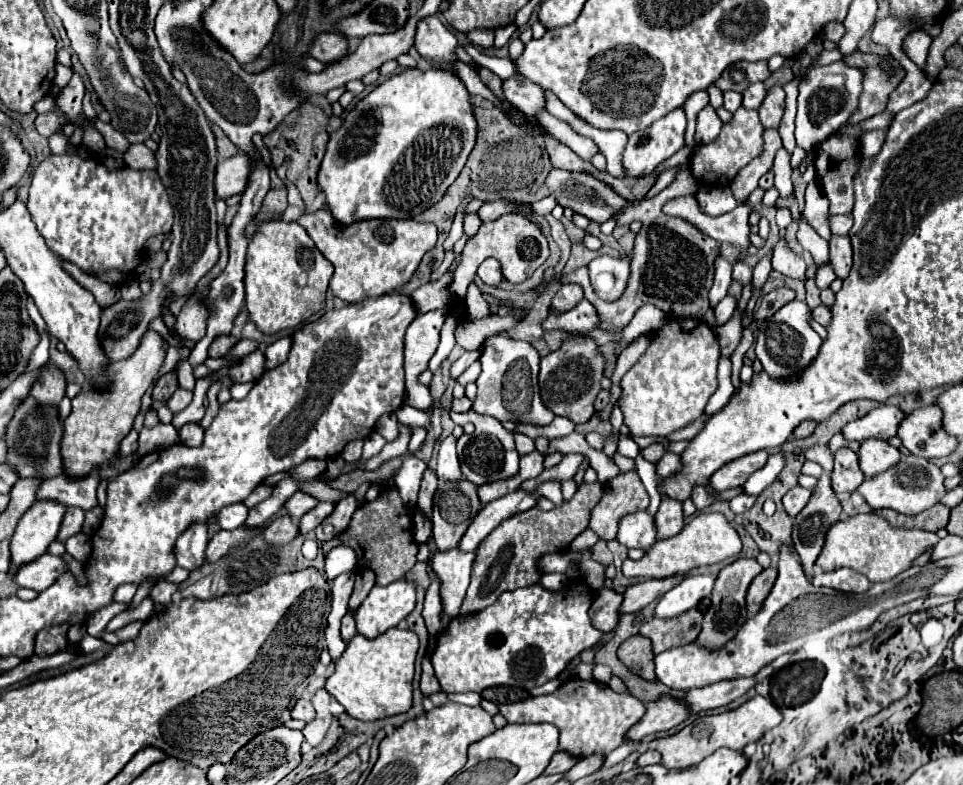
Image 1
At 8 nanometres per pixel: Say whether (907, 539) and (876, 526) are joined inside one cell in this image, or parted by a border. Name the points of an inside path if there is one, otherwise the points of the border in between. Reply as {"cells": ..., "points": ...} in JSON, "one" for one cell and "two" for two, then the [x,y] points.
{"cells":"one","points":[[891,533]]}

